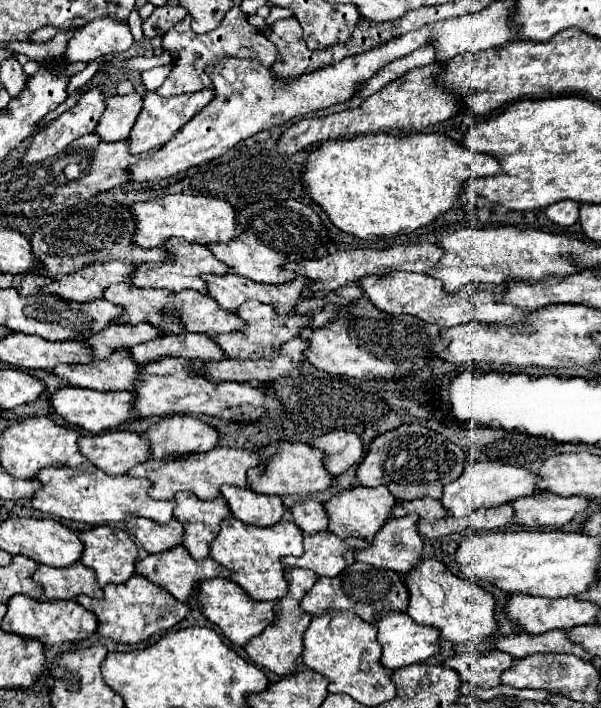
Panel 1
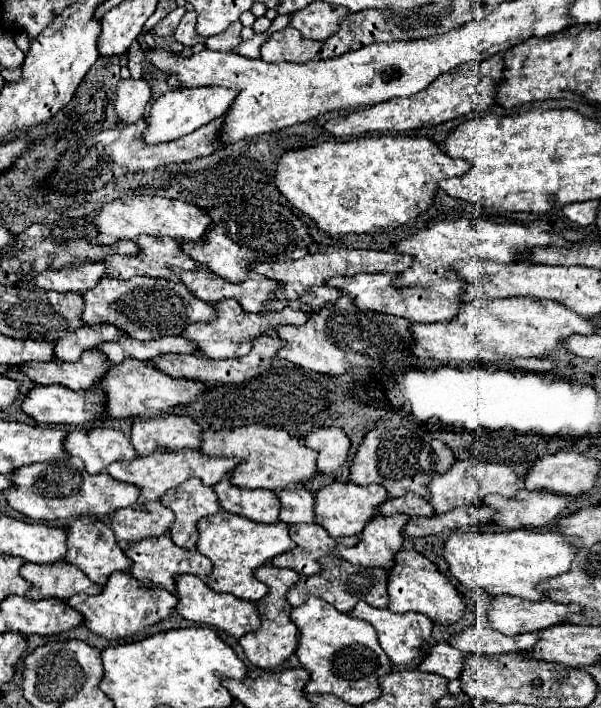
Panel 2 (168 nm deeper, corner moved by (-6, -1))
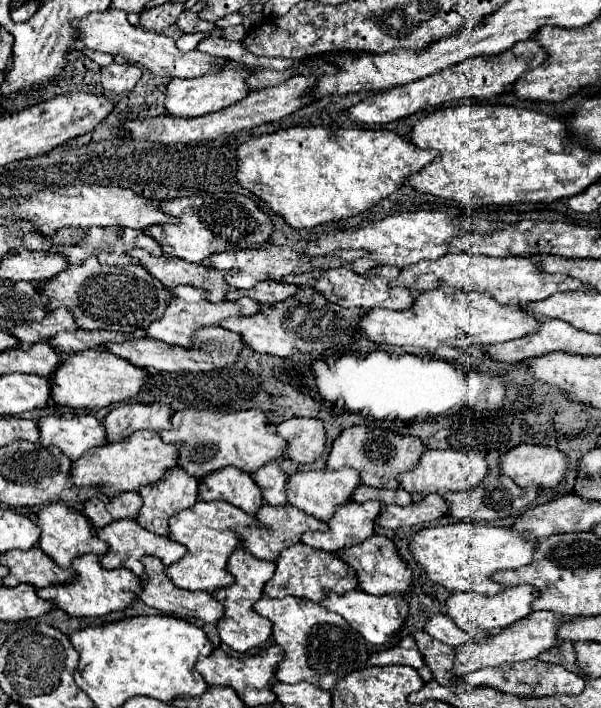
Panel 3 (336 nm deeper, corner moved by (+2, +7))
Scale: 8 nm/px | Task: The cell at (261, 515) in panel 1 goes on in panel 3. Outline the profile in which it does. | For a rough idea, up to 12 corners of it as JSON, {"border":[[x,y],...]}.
{"border":[[233,466],[199,480],[201,500],[225,500],[249,516],[263,506],[251,474]]}

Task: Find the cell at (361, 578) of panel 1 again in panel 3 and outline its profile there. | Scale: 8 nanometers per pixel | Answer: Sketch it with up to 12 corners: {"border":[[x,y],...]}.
{"border":[[303,542],[285,548],[263,586],[273,598],[323,600],[357,588],[335,554]]}

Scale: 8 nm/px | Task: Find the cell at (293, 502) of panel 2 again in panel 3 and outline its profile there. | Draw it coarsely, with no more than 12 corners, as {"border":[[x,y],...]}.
{"border":[[277,462],[253,474],[271,506],[287,504],[287,476]]}

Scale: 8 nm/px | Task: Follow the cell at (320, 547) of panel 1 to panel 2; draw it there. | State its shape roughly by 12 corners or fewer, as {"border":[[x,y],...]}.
{"border":[[291,524],[297,548],[273,566],[303,576],[321,572],[319,558],[339,542],[319,524]]}

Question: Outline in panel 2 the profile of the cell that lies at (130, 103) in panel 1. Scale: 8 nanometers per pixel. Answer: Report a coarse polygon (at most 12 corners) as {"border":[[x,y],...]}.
{"border":[[143,78],[121,80],[115,100],[125,126],[143,120],[151,88]]}

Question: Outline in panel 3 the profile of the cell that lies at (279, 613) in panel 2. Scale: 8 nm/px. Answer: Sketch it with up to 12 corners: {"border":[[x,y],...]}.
{"border":[[237,548],[231,586],[211,592],[225,608],[221,640],[235,652],[265,644],[271,620],[255,614],[275,562]]}

